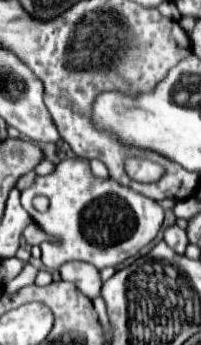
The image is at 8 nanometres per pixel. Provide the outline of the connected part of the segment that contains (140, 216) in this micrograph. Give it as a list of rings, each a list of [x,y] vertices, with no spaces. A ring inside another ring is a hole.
[[[82,158],[62,160],[52,174],[38,176],[36,182],[22,192],[22,206],[40,230],[60,238],[60,244],[40,244],[42,262],[48,270],[56,270],[70,260],[90,262],[98,270],[118,266],[150,244],[164,220],[164,210],[156,200],[142,196],[130,186],[122,186],[112,178],[94,176],[90,172],[90,162]],[[38,194],[50,200],[46,212],[38,212],[32,206],[32,200]]]

